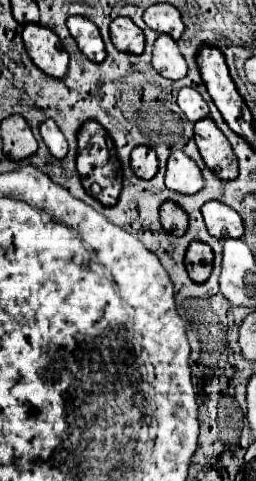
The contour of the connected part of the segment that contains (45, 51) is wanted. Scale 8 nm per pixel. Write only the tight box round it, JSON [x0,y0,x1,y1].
[22,24,68,78]

